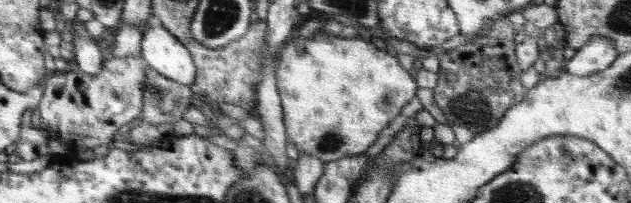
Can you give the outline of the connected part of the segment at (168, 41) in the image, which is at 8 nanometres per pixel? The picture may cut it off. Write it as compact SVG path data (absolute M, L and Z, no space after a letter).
M161 23L144 31L141 56L150 69L190 86L197 79L197 68L190 50Z

